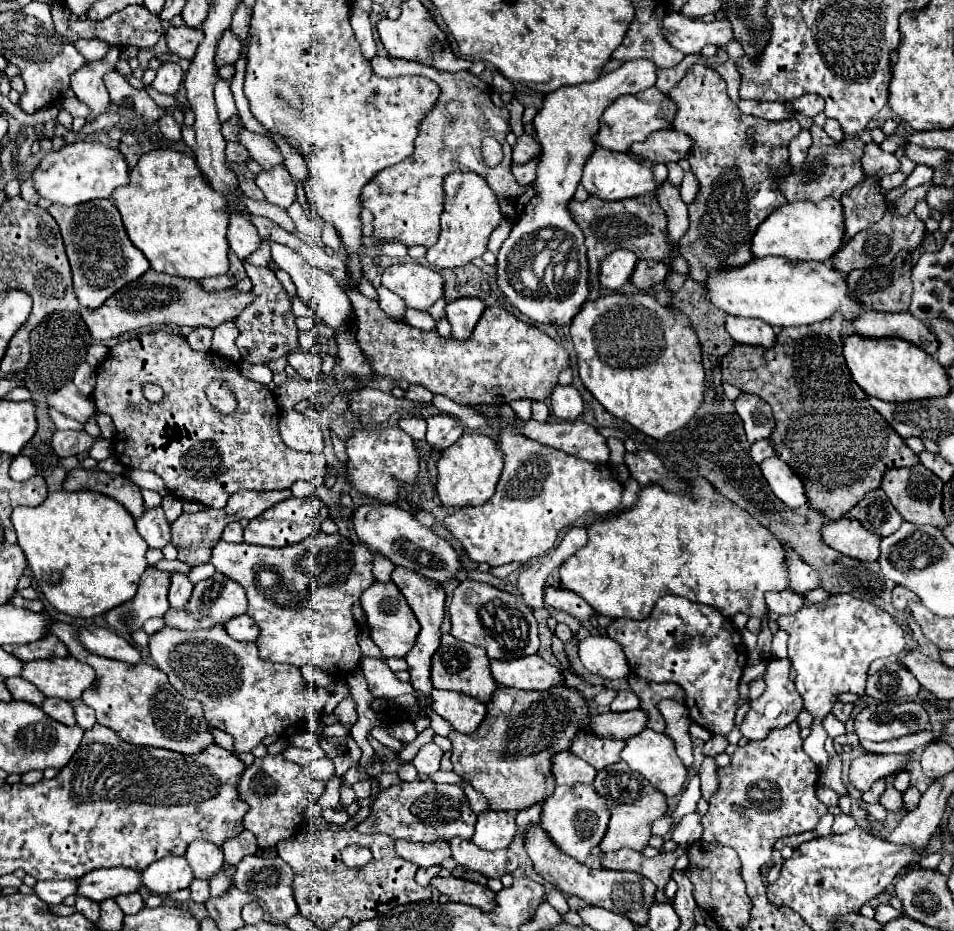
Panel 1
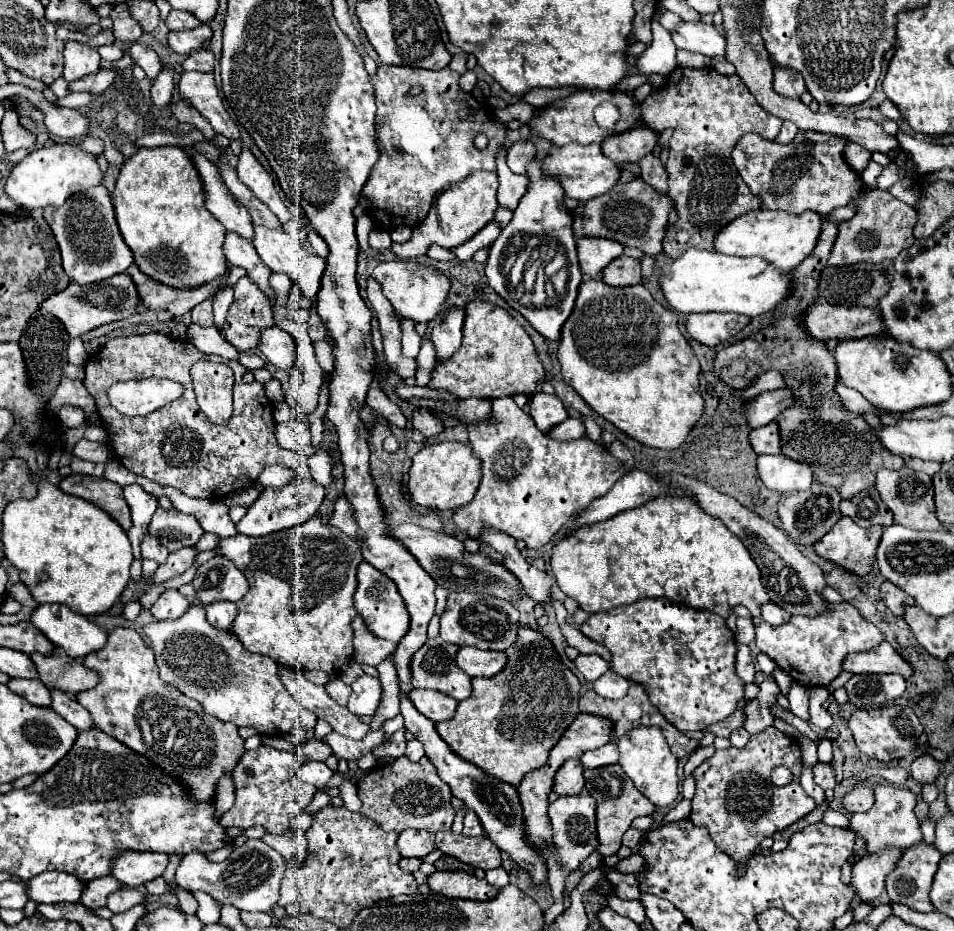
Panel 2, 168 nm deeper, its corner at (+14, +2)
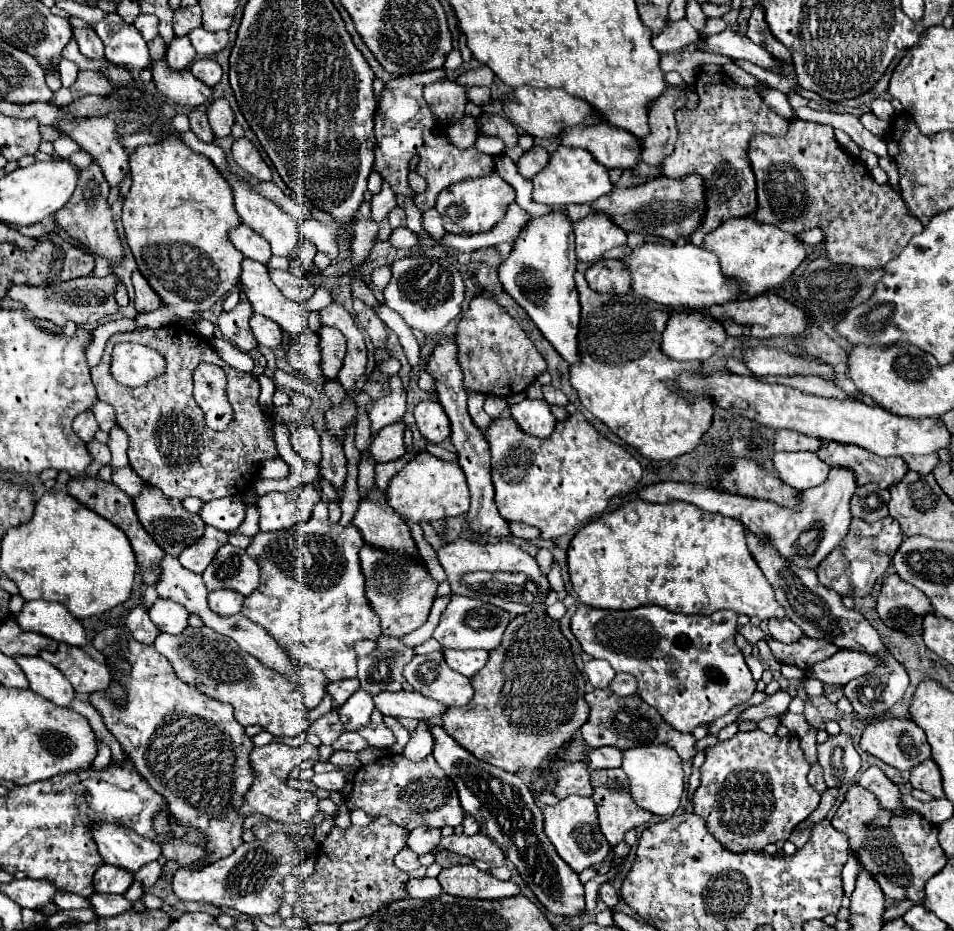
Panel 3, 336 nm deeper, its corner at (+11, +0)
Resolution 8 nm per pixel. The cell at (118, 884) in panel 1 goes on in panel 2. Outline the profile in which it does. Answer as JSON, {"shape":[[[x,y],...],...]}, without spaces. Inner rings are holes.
{"shape":[[[41,872],[41,876],[33,876],[27,880],[27,898],[35,904],[61,904],[61,902],[79,902],[81,890],[85,882],[77,880],[71,874],[65,872]]]}

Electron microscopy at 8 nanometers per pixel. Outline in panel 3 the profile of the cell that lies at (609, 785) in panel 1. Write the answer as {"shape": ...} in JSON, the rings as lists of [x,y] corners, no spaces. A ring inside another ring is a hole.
{"shape":[[[612,768],[612,770],[594,770],[590,774],[590,784],[594,788],[594,794],[592,794],[592,800],[596,802],[598,806],[598,820],[600,820],[600,830],[602,834],[606,836],[606,840],[610,842],[610,846],[614,848],[618,842],[624,840],[624,834],[630,830],[630,828],[636,828],[640,824],[646,824],[648,820],[654,818],[652,812],[640,808],[634,800],[632,800],[632,794],[630,794],[630,782],[628,782],[628,776],[622,768]]]}

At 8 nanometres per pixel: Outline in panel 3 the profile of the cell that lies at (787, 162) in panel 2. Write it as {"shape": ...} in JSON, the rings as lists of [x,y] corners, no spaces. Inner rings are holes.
{"shape":[[[806,120],[790,122],[790,130],[786,136],[772,138],[768,134],[758,134],[756,138],[750,138],[746,152],[756,176],[758,192],[758,210],[754,218],[766,224],[780,226],[782,230],[794,234],[815,227],[822,228],[826,232],[826,256],[836,264],[850,264],[866,270],[884,268],[892,258],[900,254],[900,250],[906,248],[912,236],[924,230],[920,220],[910,214],[906,202],[898,192],[892,190],[890,184],[878,186],[870,172],[864,168],[862,160],[846,154],[840,148],[834,138],[834,128],[828,124]]]}

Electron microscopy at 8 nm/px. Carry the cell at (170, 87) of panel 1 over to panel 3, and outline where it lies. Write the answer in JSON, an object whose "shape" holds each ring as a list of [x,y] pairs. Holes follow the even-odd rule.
{"shape":[[[106,14],[94,26],[94,32],[104,42],[106,58],[110,62],[140,70],[150,68],[152,58],[146,40],[132,24],[126,24],[118,14]]]}

